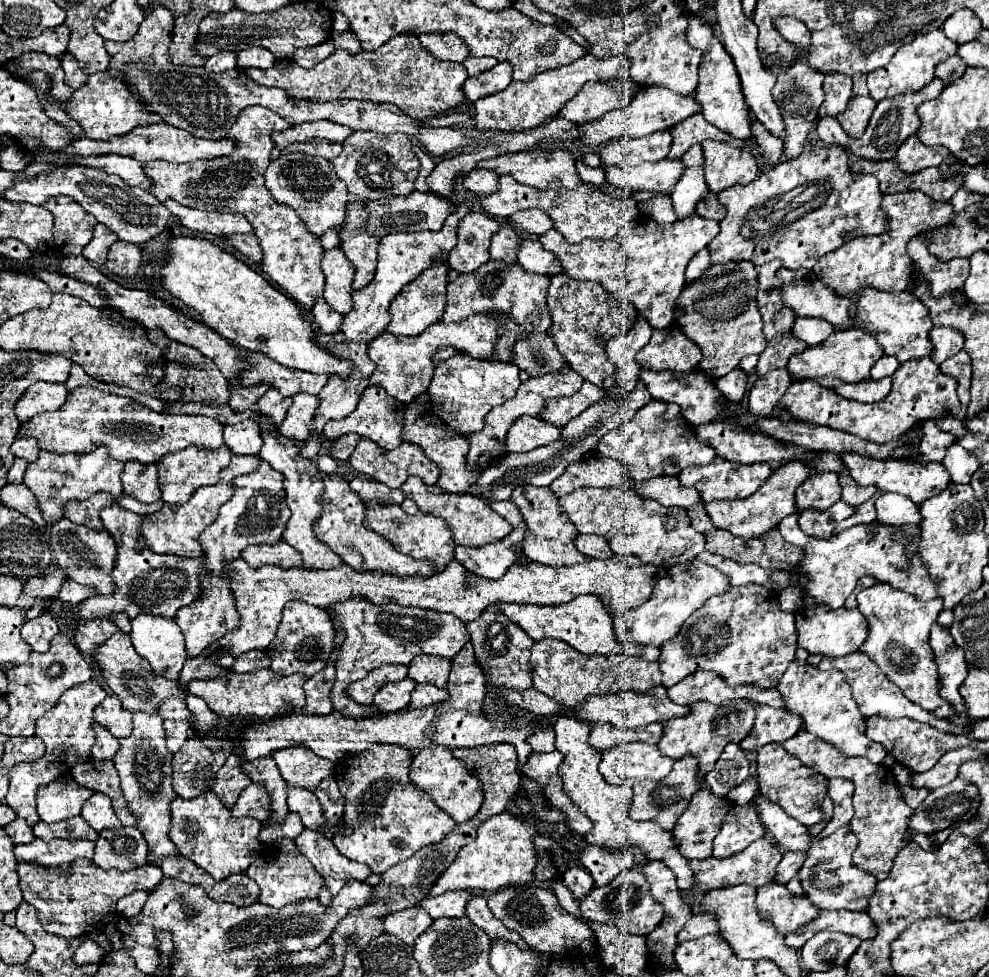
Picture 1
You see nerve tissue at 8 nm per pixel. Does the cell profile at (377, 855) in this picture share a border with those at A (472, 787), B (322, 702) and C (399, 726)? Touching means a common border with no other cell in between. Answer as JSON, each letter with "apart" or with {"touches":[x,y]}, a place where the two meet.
{"A":{"touches":[426,794]},"B":"apart","C":{"touches":[379,743]}}

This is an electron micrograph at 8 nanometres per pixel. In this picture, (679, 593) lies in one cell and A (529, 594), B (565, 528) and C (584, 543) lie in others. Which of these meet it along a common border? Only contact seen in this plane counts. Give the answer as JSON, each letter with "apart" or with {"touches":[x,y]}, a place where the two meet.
{"A":{"touches":[645,601]},"B":"apart","C":"apart"}

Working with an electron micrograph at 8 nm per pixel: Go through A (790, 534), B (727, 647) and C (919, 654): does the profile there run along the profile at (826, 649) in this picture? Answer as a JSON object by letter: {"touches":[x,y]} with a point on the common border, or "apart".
{"A":{"touches":[822,606]},"B":{"touches":[796,631]},"C":{"touches":[866,625]}}

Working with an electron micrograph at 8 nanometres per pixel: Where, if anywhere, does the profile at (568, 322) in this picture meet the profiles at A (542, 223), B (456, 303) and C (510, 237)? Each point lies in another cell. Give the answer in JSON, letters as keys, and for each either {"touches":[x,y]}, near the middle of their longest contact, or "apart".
{"A":"apart","B":{"touches":[547,304]},"C":"apart"}

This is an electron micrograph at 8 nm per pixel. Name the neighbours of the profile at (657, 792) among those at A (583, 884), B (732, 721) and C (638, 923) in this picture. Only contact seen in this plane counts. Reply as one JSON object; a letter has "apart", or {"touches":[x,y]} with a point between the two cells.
{"A":"apart","B":{"touches":[697,767]},"C":"apart"}

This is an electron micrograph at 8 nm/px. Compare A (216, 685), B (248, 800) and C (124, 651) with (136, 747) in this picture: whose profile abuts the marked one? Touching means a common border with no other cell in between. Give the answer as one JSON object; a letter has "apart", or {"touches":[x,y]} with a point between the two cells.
{"A":"apart","B":"apart","C":{"touches":[146,713]}}

